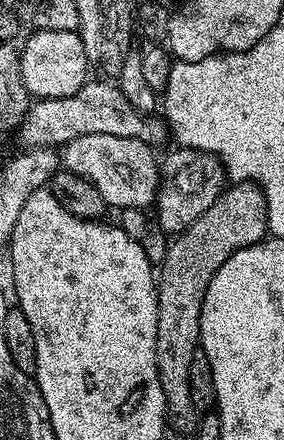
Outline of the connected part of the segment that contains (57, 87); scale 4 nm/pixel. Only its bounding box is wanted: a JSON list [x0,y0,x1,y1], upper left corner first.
[19,30,89,100]

